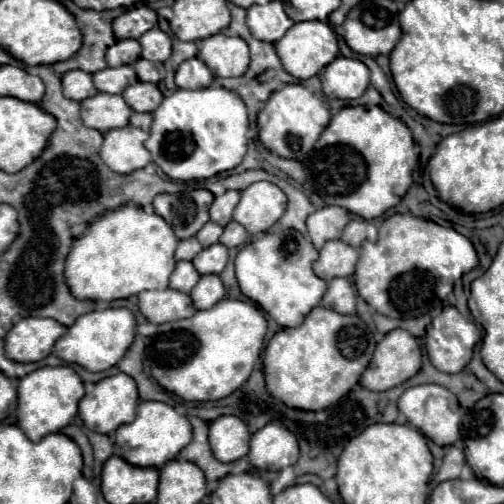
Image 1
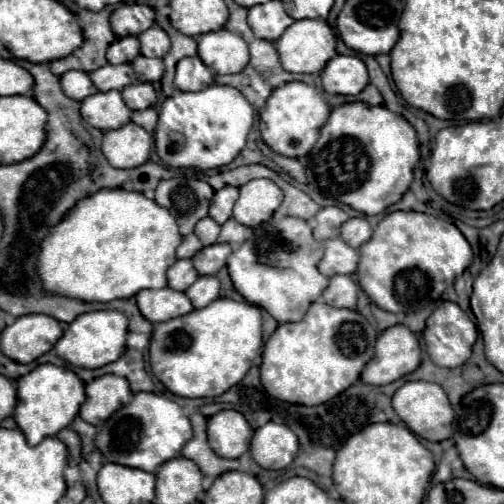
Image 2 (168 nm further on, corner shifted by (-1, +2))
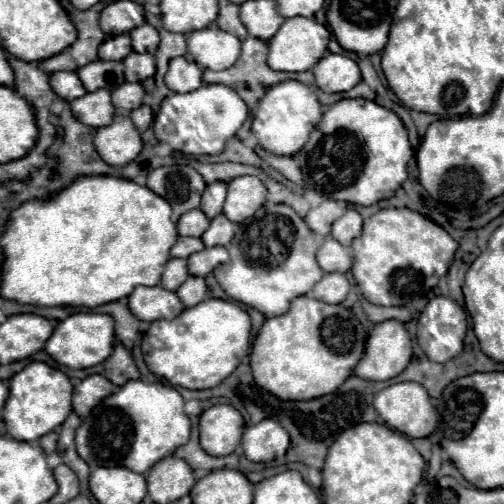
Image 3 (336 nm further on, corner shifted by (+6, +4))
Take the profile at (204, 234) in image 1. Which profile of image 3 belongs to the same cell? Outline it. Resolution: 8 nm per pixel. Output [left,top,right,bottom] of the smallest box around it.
[178,210,210,238]

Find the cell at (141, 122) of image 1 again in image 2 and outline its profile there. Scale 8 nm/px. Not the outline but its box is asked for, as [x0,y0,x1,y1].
[131,108,157,132]

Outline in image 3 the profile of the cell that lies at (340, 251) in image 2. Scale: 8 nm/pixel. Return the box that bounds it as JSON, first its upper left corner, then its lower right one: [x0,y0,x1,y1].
[316,236,352,272]

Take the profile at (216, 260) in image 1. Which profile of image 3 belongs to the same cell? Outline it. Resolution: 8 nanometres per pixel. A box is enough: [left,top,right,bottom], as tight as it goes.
[188,246,228,276]

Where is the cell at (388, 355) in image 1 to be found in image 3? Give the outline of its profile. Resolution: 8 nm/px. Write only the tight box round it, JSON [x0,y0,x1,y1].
[354,320,412,380]

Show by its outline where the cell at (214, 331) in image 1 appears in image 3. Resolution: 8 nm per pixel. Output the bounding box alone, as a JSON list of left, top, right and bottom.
[142,298,250,390]

